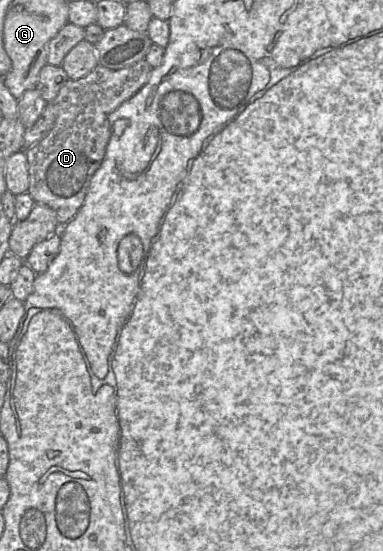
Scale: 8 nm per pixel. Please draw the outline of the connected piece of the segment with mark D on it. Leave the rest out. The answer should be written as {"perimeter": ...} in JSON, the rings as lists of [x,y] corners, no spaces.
{"perimeter":[[[145,59],[140,60],[129,67],[118,69],[118,70],[109,69],[98,64],[85,77],[77,80],[69,79],[59,90],[59,93],[57,94],[56,98],[52,102],[47,102],[47,103],[53,103],[53,105],[56,108],[56,121],[51,131],[40,142],[33,145],[29,149],[25,150],[27,155],[28,172],[29,172],[29,188],[27,192],[31,195],[31,197],[36,203],[43,203],[48,207],[50,207],[56,213],[57,221],[60,225],[60,228],[63,227],[68,221],[73,219],[76,213],[78,212],[78,210],[81,208],[85,199],[85,195],[89,188],[91,178],[94,175],[94,173],[98,170],[98,168],[100,167],[104,159],[106,147],[110,138],[109,115],[115,109],[117,109],[123,102],[130,99],[141,87],[144,86],[144,84],[147,82],[150,76],[151,71],[152,71],[152,67],[148,62],[145,61]]]}

